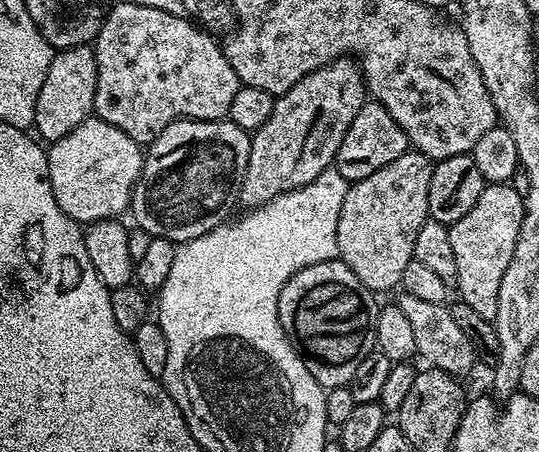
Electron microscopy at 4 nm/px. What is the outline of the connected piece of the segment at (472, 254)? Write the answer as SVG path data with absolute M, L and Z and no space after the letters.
M510 183L487 184L472 209L449 226L453 254L456 257L457 296L472 311L489 321L496 319L496 303L500 299L500 279L512 263L512 249L522 226L522 198Z

